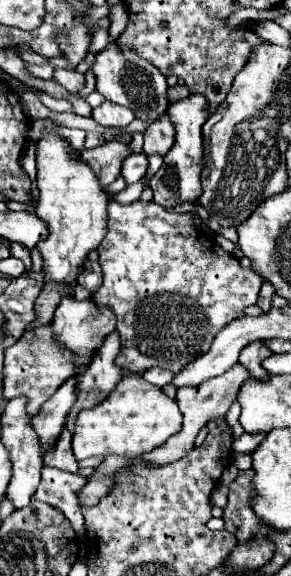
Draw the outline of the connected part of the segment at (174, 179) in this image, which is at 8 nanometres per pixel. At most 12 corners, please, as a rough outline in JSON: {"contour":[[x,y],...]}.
{"contour":[[205,96],[169,106],[173,148],[153,174],[153,202],[171,210],[201,196]]}

